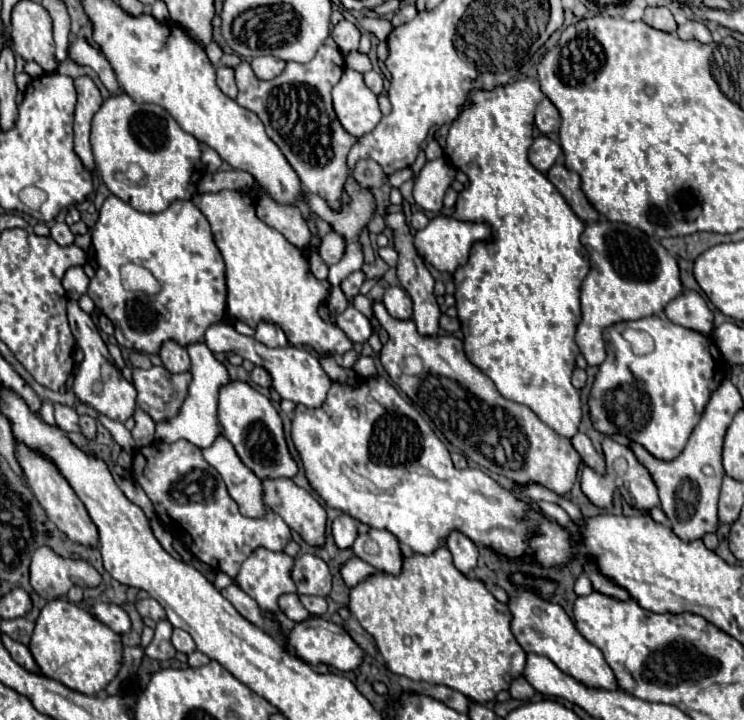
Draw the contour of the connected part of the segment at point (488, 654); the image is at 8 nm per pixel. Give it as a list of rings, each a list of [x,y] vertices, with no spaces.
[[[441,547],[425,557],[405,557],[403,571],[397,577],[375,573],[367,581],[359,583],[351,589],[349,611],[359,619],[361,627],[373,635],[385,667],[391,669],[391,673],[407,679],[445,685],[463,693],[475,703],[487,703],[493,701],[499,691],[507,691],[511,681],[523,673],[525,651],[509,631],[511,613],[507,605],[499,603],[481,581],[461,575],[453,565],[447,547]]]

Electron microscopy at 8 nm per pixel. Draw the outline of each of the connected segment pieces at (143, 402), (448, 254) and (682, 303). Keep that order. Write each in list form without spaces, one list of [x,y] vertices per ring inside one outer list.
[[[165,367],[133,369],[133,385],[137,389],[137,401],[155,421],[177,415],[191,381],[191,373],[171,375]]]
[[[437,215],[429,221],[429,225],[421,231],[415,233],[415,249],[417,253],[429,261],[433,267],[437,267],[439,271],[447,271],[447,273],[453,273],[459,265],[465,265],[467,263],[467,257],[469,257],[469,249],[475,241],[481,241],[481,239],[489,239],[491,235],[491,229],[483,223],[461,223],[461,221],[455,221],[451,217],[445,217],[445,215]]]
[[[685,291],[665,307],[665,315],[681,327],[709,335],[713,331],[713,313],[697,291]]]

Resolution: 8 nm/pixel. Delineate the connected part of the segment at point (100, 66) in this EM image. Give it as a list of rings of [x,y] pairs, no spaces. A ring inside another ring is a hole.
[[[83,37],[71,39],[71,43],[69,43],[69,57],[71,57],[77,65],[91,67],[91,69],[101,77],[101,81],[105,83],[105,87],[107,87],[113,95],[119,95],[121,87],[119,87],[119,83],[117,83],[117,77],[115,77],[115,71],[113,71],[111,63],[109,63],[107,57],[105,57],[97,47],[93,47],[87,39],[83,39]]]

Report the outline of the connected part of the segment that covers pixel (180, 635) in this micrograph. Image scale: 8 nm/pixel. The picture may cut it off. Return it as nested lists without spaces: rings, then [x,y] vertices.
[[[173,629],[173,645],[181,653],[195,651],[195,643],[193,643],[191,635],[187,631],[183,631],[183,629]]]

